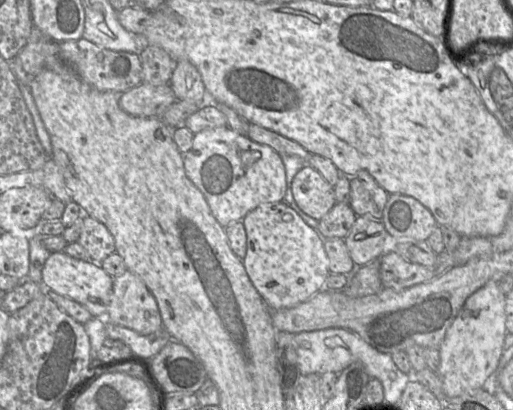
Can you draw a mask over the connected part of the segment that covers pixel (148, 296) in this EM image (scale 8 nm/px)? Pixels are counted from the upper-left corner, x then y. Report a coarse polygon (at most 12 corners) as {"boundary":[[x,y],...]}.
{"boundary":[[129,270],[113,277],[112,323],[140,334],[164,329],[154,295]]}

